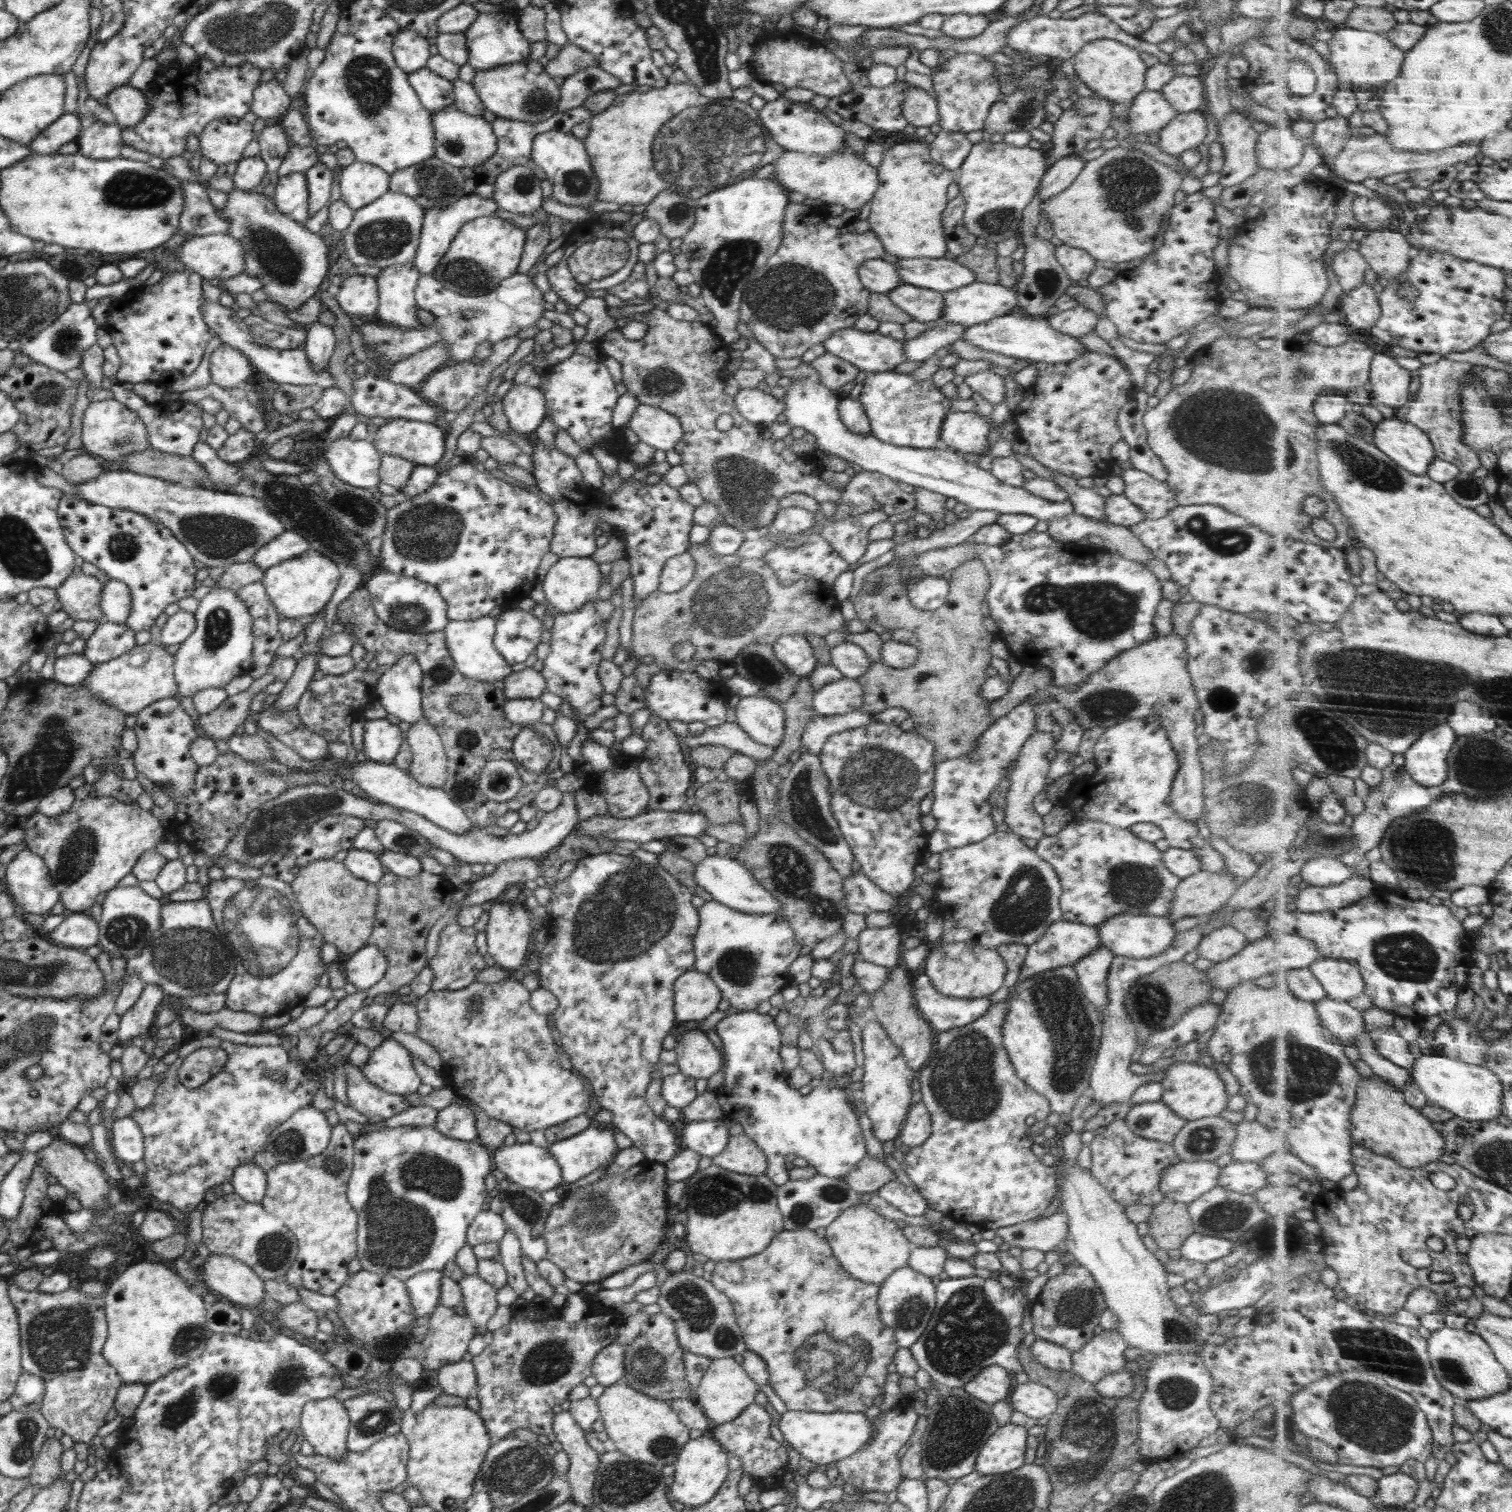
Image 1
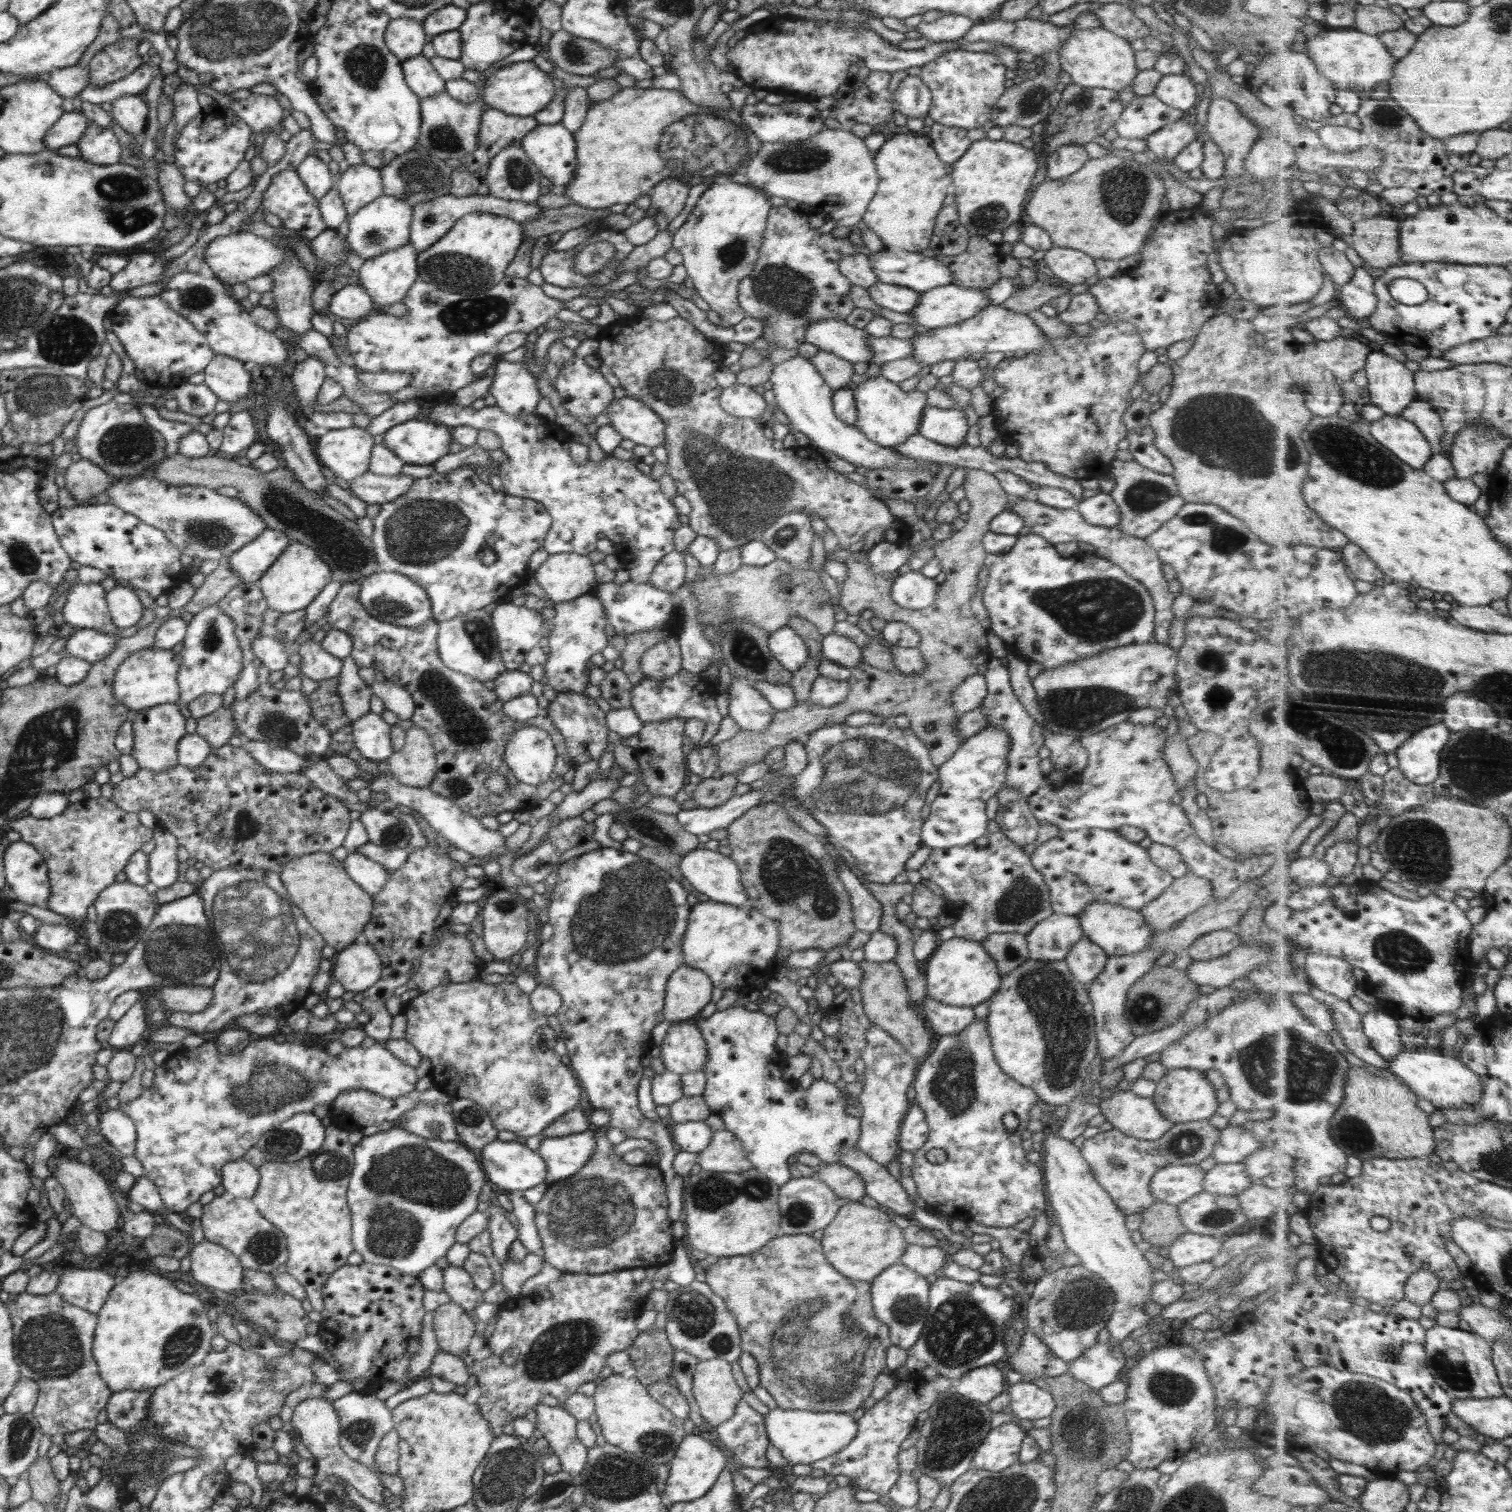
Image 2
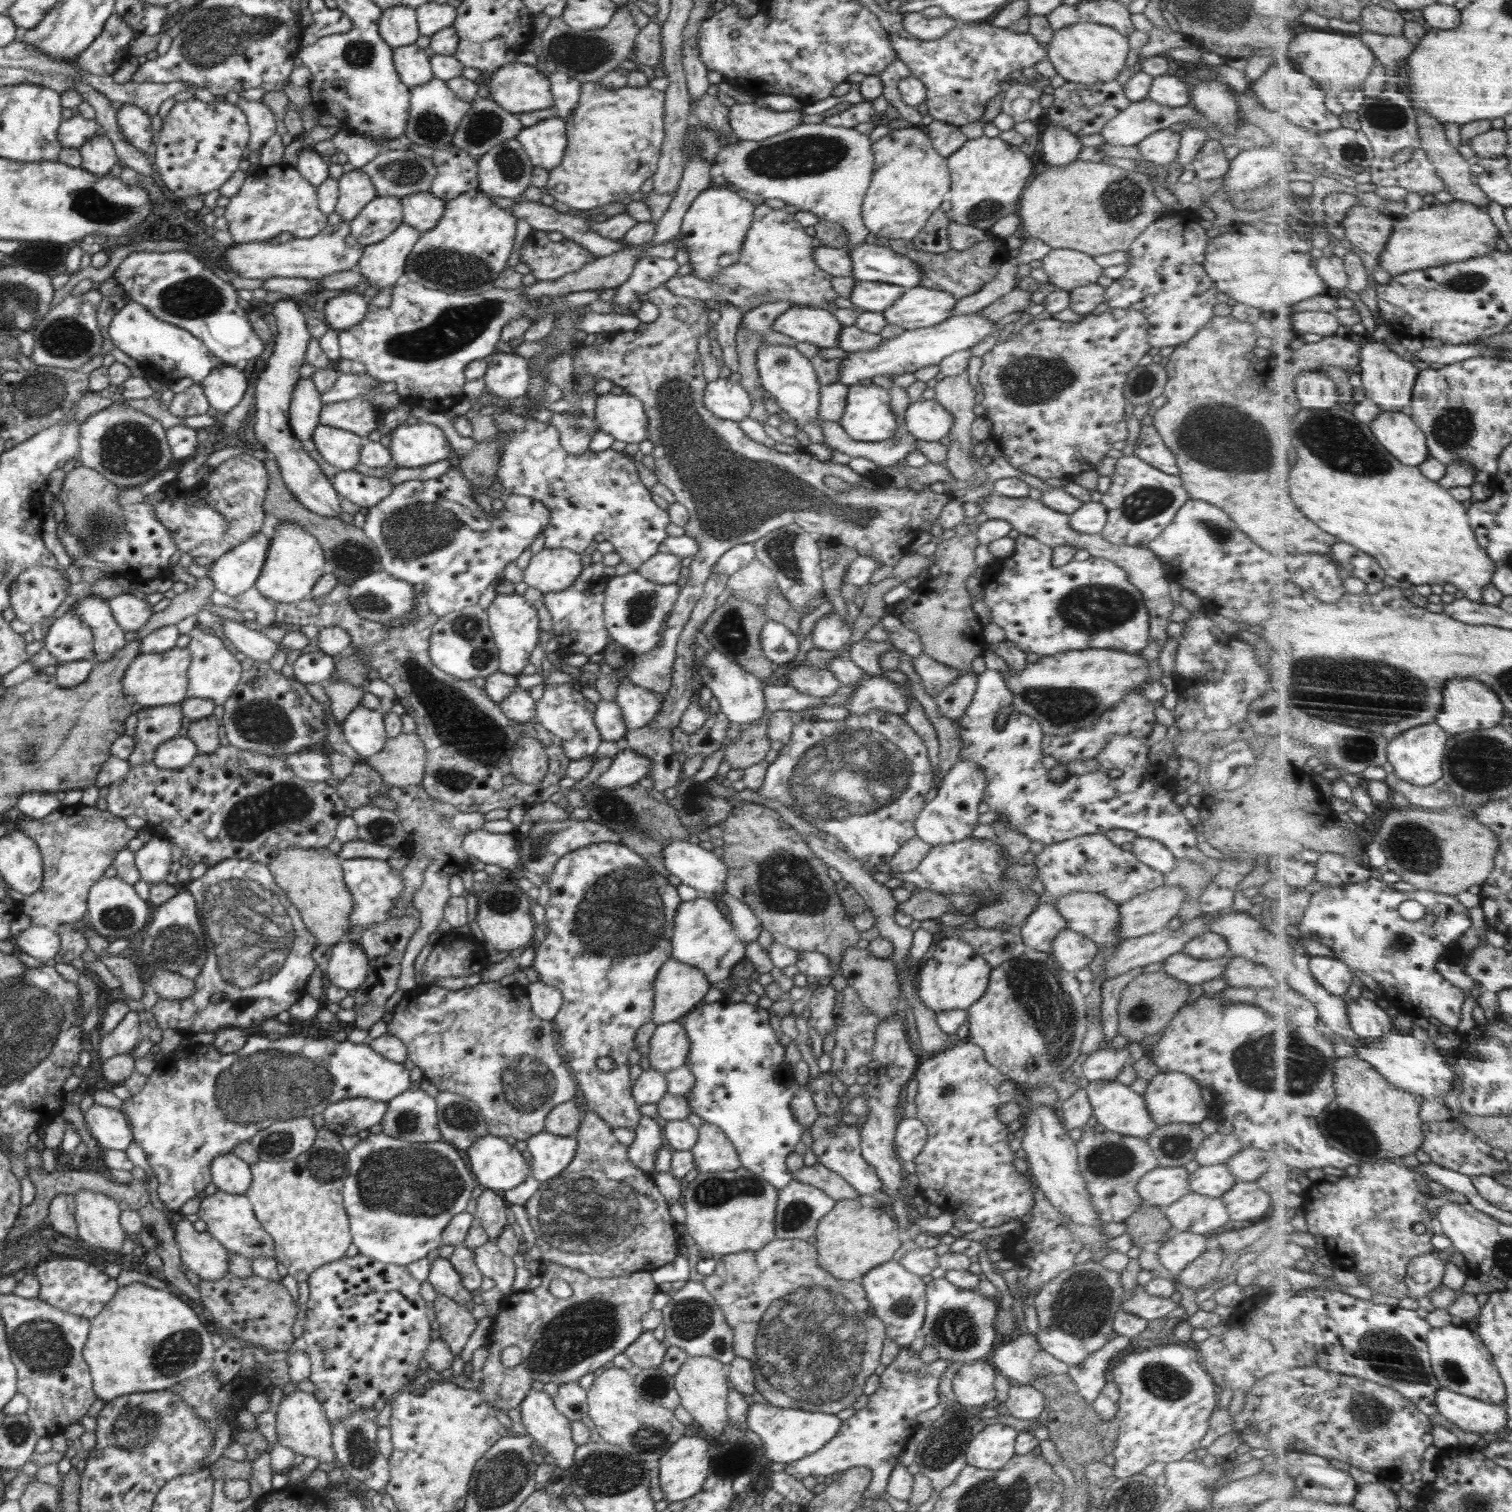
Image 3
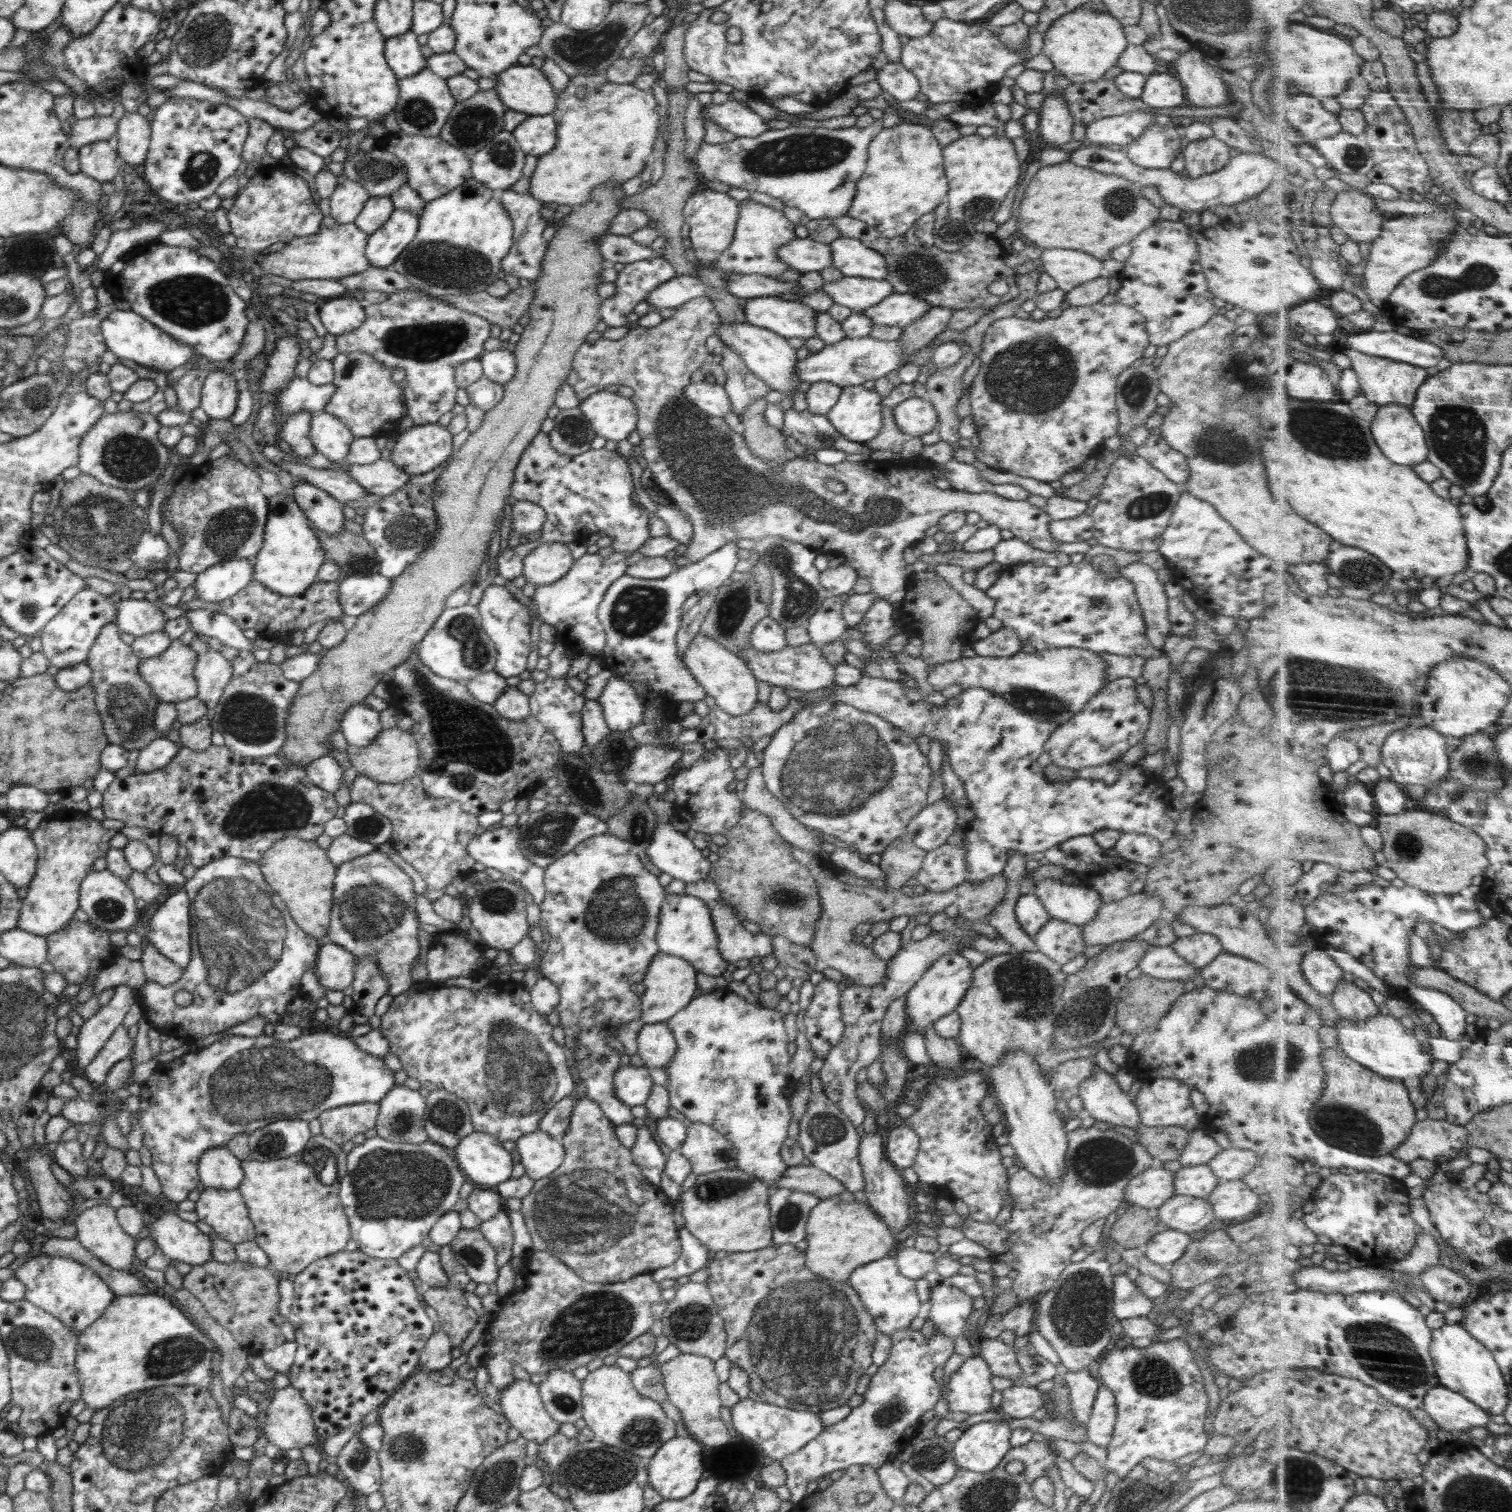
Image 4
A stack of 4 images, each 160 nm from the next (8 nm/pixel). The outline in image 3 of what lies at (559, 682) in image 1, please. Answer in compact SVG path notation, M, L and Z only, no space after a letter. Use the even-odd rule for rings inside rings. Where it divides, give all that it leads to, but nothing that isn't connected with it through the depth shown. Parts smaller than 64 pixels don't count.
M593 562L583 566L575 583L560 592L543 593L544 606L552 616L552 636L561 645L557 659L563 664L566 655L582 654L586 656L601 653L608 643L608 632L605 628L604 601L605 590L609 580L616 574L615 567Z

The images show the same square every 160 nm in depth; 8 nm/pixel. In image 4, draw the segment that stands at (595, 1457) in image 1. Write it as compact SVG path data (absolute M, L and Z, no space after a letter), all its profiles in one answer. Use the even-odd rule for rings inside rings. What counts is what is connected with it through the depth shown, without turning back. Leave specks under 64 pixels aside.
M514 1378L499 1394L503 1414L527 1441L541 1445L559 1432L561 1423L546 1412L538 1387L532 1381Z

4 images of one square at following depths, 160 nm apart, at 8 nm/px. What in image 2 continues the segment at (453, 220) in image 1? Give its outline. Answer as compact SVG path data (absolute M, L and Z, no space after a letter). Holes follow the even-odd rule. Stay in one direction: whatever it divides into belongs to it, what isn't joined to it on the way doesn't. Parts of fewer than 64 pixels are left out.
M476 194L465 198L457 198L453 195L442 196L442 198L436 198L436 200L422 202L422 204L413 206L413 219L410 225L410 243L414 247L414 252L416 254L426 252L428 247L432 246L437 240L440 240L459 218L476 211L505 216L519 222L521 225L541 216L541 208L537 204L524 204L522 202L496 198L491 195L479 196Z

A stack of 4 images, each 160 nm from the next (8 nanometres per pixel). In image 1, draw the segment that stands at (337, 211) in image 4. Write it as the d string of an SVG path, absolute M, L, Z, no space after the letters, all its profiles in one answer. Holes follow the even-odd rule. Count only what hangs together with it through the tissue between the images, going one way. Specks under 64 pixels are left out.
M355 161L343 167L341 173L341 200L355 211L366 207L390 190L391 175L374 164Z

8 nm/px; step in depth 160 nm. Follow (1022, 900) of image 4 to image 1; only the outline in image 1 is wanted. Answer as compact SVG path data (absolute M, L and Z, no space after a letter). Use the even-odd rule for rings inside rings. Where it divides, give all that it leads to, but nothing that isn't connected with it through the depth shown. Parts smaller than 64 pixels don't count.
M1064 919L1057 920L1050 924L1047 931L1040 938L1037 938L1033 945L1027 947L1027 955L1021 966L1021 976L1017 984L1039 972L1073 965L1098 947L1102 946L1097 927L1084 923L1073 923Z

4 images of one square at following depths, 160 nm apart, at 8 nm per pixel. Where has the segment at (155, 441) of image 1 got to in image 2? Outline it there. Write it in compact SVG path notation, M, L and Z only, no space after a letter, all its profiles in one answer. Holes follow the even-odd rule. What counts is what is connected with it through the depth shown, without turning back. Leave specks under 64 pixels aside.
M135 402L134 405L144 415L146 422L164 437L168 456L176 454L182 437L193 431L193 425L167 420L158 413L158 408L152 405L138 404Z

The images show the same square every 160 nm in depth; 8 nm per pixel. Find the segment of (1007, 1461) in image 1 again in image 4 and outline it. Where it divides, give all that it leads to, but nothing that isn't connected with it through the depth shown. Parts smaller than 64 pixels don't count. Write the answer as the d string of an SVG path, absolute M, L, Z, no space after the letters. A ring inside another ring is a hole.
M990 1420L971 1425L953 1442L954 1462L958 1468L972 1472L990 1472L1012 1448L1010 1437L1007 1421Z

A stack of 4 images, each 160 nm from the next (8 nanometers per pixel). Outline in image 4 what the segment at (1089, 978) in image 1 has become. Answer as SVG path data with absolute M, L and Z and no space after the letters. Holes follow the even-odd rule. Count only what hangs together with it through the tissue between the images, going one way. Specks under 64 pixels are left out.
M1055 918L1048 919L1037 935L1032 938L1038 950L1059 965L1066 964L1075 956L1084 954L1085 944L1081 928Z

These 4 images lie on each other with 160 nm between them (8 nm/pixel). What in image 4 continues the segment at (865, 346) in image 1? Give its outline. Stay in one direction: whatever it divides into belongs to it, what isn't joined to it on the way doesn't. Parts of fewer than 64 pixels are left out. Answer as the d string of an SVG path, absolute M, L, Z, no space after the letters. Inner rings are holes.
M761 296L745 299L743 309L748 323L784 338L808 339L817 336L817 311L799 301Z

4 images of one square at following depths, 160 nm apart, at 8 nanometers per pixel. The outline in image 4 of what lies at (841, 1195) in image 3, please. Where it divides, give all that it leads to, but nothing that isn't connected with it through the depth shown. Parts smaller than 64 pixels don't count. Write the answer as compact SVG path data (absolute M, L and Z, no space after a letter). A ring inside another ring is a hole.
M811 1165L786 1167L784 1175L775 1182L775 1186L809 1192L822 1199L845 1191L845 1186L839 1180Z

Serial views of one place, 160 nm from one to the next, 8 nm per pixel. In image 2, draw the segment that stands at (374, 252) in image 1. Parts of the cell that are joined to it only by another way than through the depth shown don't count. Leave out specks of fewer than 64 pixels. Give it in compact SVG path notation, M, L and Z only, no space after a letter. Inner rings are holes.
M378 196L377 200L358 209L348 216L349 233L345 238L349 248L360 258L372 260L386 252L394 252L398 247L410 243L410 225L413 207L394 196Z

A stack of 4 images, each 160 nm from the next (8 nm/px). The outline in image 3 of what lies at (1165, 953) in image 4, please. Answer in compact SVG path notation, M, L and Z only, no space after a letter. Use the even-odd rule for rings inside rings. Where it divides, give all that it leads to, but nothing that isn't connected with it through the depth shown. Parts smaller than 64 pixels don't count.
M1186 953L1170 955L1162 961L1162 971L1188 985L1202 984L1213 978L1221 978L1227 962L1234 957L1231 954L1212 960L1188 956Z

